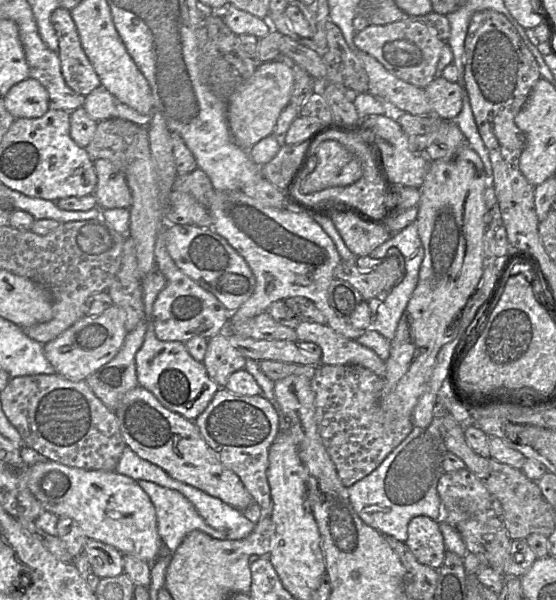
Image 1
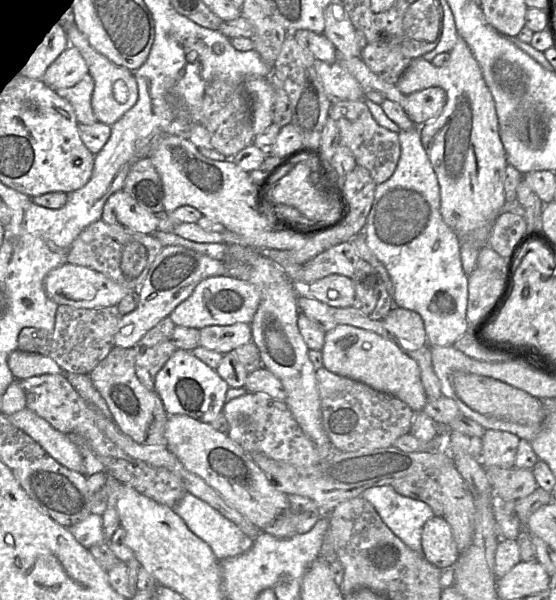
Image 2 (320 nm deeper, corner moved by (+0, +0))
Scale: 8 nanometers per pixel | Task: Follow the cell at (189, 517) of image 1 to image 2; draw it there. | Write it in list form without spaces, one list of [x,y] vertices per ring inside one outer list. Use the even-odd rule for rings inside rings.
[[[186,493],[173,511],[191,532],[211,547],[219,561],[243,553],[241,542],[248,536],[208,503]]]

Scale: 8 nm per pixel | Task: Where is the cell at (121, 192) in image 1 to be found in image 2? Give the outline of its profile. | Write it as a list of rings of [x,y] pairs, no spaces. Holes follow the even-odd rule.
[[[123,189],[107,199],[101,219],[109,225],[139,234],[154,234],[159,225],[159,217],[139,205]]]

